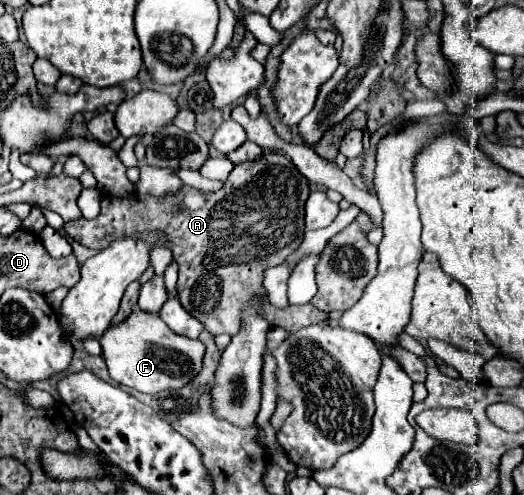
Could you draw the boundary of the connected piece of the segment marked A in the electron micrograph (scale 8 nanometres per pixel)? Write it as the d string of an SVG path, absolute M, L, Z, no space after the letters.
M266 151L260 159L236 165L226 185L212 195L184 185L178 195L166 195L162 199L142 199L138 195L128 199L104 197L102 211L96 219L76 219L64 225L64 231L76 243L94 251L102 251L120 235L164 231L168 243L172 243L170 249L180 271L178 299L212 335L236 335L240 331L242 311L256 295L262 299L264 319L292 333L314 323L326 323L328 315L312 303L288 305L286 309L272 307L266 299L262 273L272 265L280 265L298 249L304 235L304 203L308 195L308 179L296 169L292 159Z

